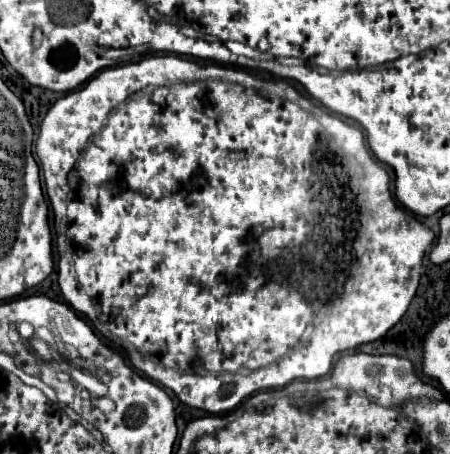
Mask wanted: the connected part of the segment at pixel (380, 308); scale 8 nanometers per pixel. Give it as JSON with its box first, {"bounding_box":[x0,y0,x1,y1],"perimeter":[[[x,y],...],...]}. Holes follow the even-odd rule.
{"bounding_box":[36,56,434,415],"perimeter":[[[150,56],[138,63],[128,63],[124,67],[122,65],[110,67],[110,71],[106,69],[98,73],[86,85],[96,87],[82,87],[78,91],[72,91],[50,107],[40,125],[40,137],[36,143],[36,153],[40,157],[44,171],[46,193],[54,209],[54,229],[58,235],[58,251],[60,251],[60,271],[58,271],[60,291],[76,311],[84,313],[94,323],[100,335],[108,339],[110,333],[110,343],[124,349],[124,353],[130,357],[136,369],[144,371],[150,379],[158,381],[162,387],[172,389],[184,405],[222,415],[232,411],[242,399],[250,397],[257,391],[284,387],[296,379],[324,377],[338,355],[354,351],[362,343],[384,337],[386,331],[402,319],[416,293],[422,259],[426,249],[432,245],[434,233],[426,225],[416,221],[416,217],[410,215],[406,209],[396,205],[388,189],[388,173],[378,161],[374,161],[374,156],[367,147],[365,135],[359,127],[324,111],[323,106],[315,104],[311,98],[307,98],[308,96],[300,95],[286,81],[266,79],[264,83],[258,75],[244,69],[238,71],[234,67],[222,67],[216,63],[198,65],[194,61],[186,61],[178,56]],[[320,151],[328,151],[328,163],[320,163]],[[246,175],[252,175],[250,179],[252,197],[248,195],[244,179]],[[312,197],[314,197],[312,213],[308,213],[304,207],[308,207],[308,199]]]}

